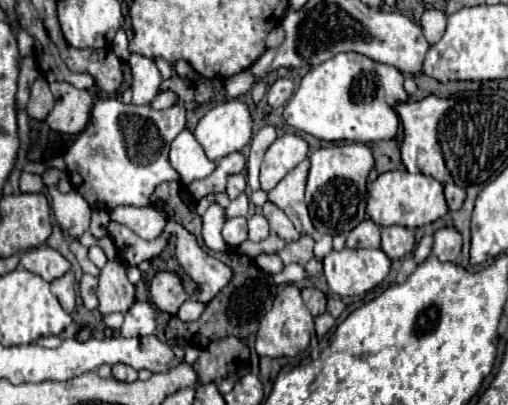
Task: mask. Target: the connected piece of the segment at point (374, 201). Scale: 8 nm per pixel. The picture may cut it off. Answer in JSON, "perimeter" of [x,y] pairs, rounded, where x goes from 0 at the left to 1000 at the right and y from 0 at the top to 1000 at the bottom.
{"perimeter":[[[778,417],[746,432],[738,452],[726,467],[726,496],[722,496],[722,531],[750,560],[762,556],[793,556],[805,565],[821,565],[833,556],[844,556],[872,536],[884,521],[872,457],[833,427],[805,427],[801,417]]]}

